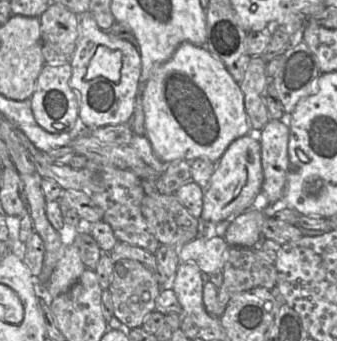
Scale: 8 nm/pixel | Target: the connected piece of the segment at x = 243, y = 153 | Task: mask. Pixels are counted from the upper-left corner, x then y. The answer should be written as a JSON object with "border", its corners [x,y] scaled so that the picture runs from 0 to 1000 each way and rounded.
{"border":[[[739,390],[694,411],[641,478],[635,504],[602,557],[593,642],[644,657],[733,619],[774,563],[777,537],[774,428],[760,393]]]}

